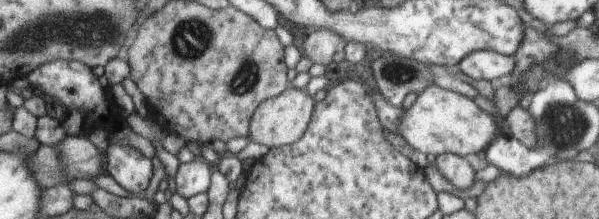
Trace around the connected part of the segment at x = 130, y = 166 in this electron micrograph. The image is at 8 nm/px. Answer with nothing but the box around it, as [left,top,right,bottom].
[107,144,152,196]

